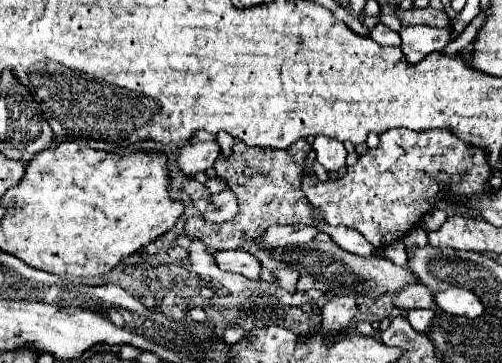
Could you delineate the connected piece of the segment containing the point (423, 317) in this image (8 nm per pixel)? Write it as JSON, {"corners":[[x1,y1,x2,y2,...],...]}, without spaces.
{"corners":[[394,308,390,312,389,318,392,320,392,318,402,316,402,314,406,314,408,322,412,324,412,328,416,332,426,332,432,324,432,318,434,318,434,310,418,310,418,308]]}

